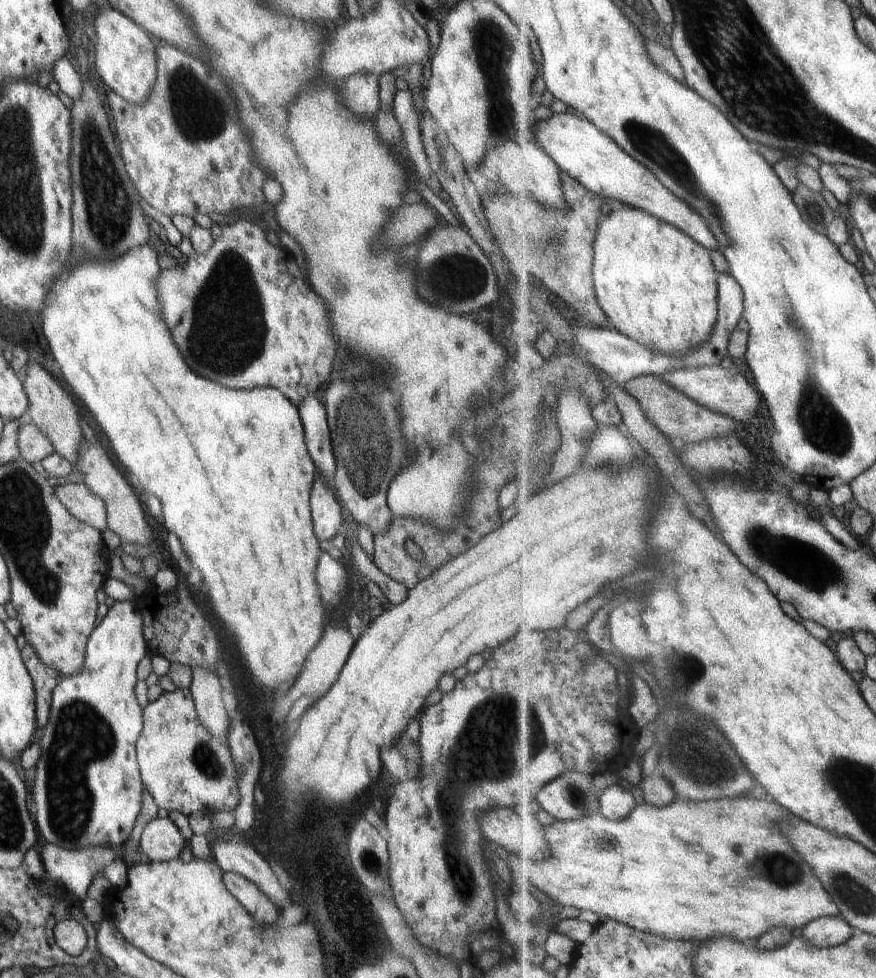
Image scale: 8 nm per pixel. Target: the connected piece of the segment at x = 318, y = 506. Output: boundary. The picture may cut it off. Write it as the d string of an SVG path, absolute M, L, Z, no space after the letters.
M322 476L314 480L309 502L314 535L319 541L332 541L345 517Z

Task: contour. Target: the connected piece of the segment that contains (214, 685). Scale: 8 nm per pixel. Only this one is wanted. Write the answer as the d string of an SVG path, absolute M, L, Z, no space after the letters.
M191 668L192 684L189 688L196 713L202 726L228 746L230 721L222 701L222 686L219 676L206 668Z

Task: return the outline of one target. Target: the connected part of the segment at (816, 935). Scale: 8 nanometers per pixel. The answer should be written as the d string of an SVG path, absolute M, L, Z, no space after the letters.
M842 914L820 918L803 930L803 936L812 940L812 944L820 948L841 946L849 942L853 934L854 927Z

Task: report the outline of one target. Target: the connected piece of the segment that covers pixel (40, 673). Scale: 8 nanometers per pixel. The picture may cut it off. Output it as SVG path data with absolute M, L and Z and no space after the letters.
M30 644L22 648L21 658L33 682L36 730L40 730L48 725L52 694L61 675L56 668L46 666Z

